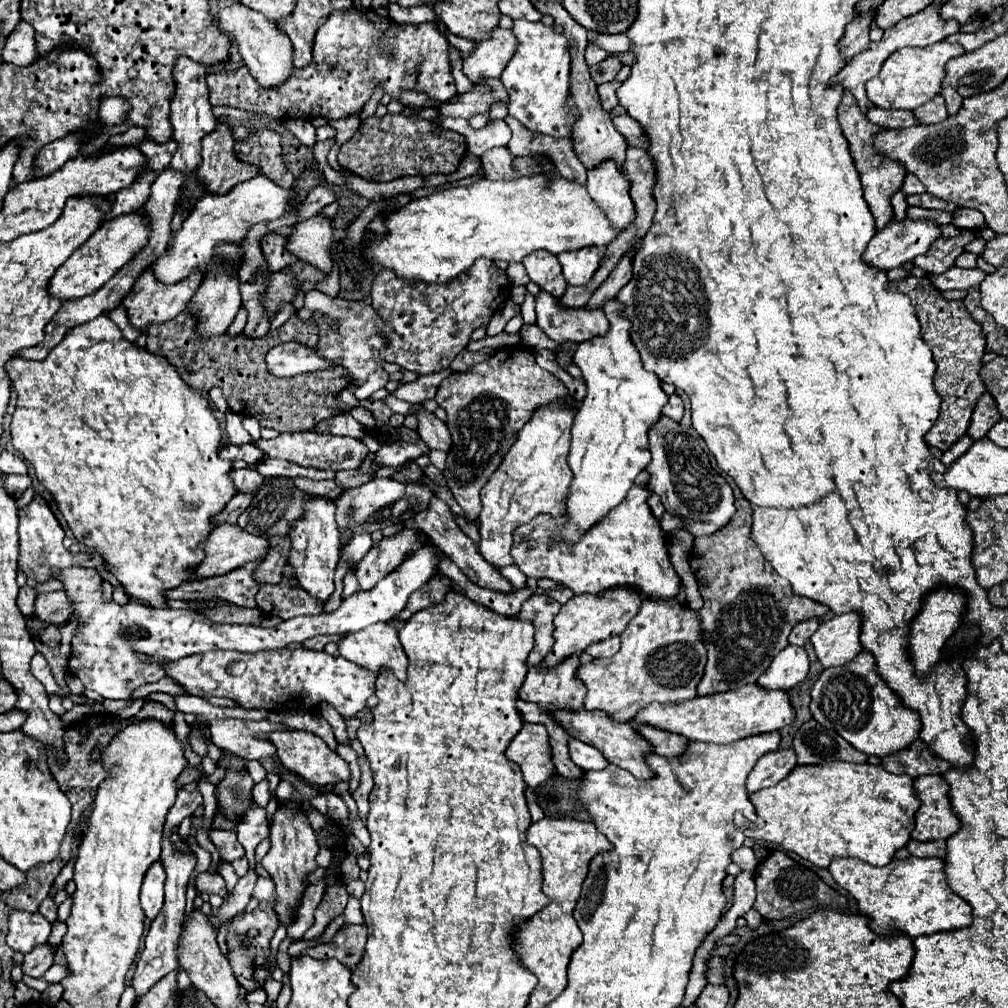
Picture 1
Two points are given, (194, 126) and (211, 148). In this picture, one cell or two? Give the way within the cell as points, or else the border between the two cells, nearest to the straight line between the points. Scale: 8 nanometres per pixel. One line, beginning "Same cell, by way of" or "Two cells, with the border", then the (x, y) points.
Two cells, with the border (207, 193), (205, 184), (197, 175), (198, 168), (200, 168), (203, 162), (201, 141), (208, 132), (214, 131), (218, 121)

